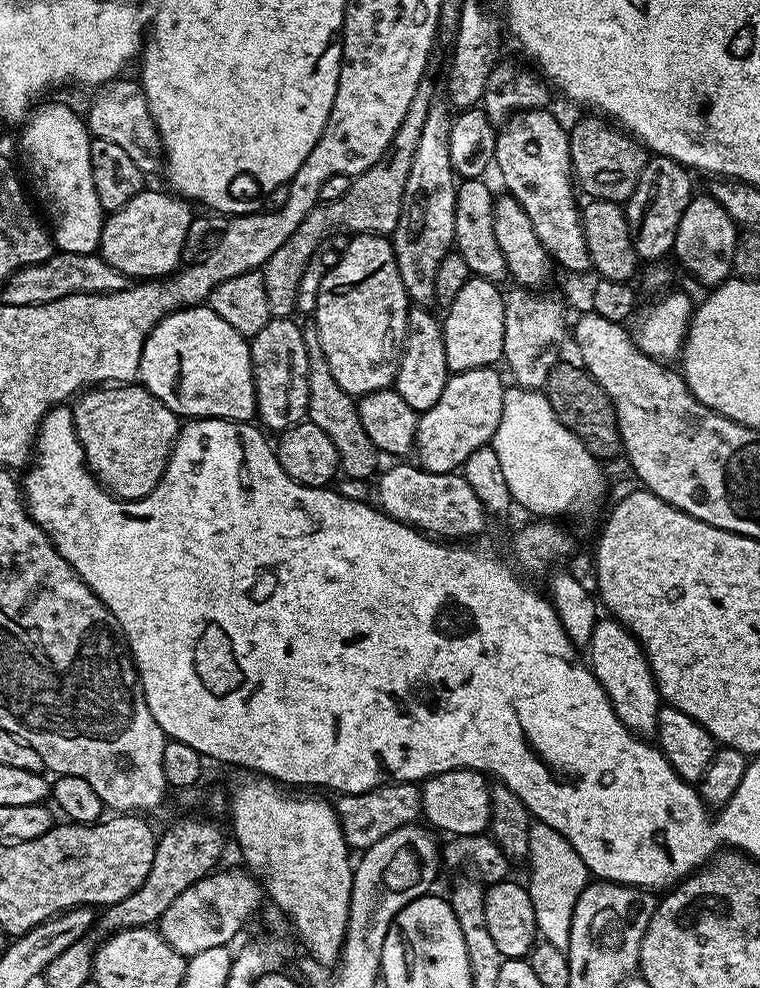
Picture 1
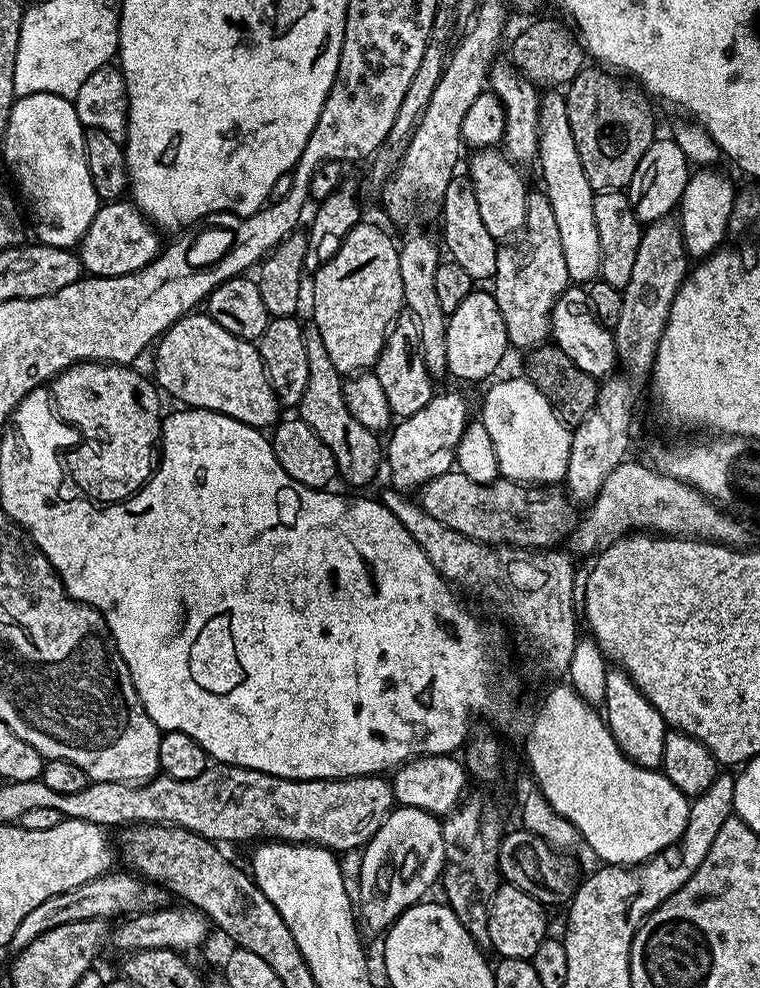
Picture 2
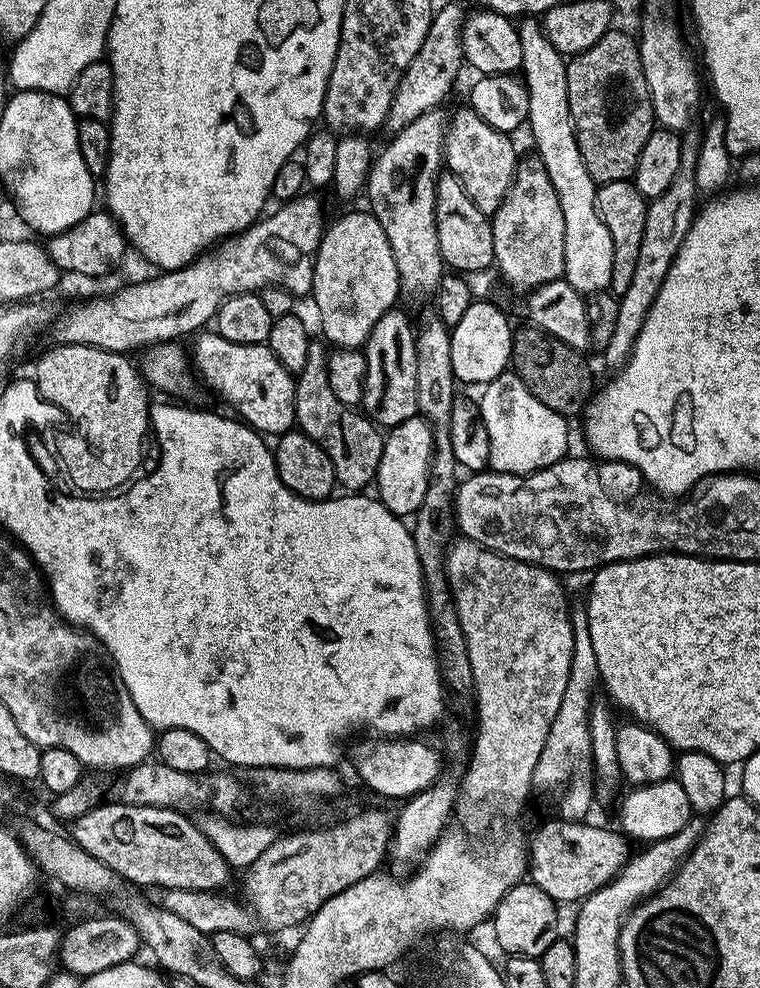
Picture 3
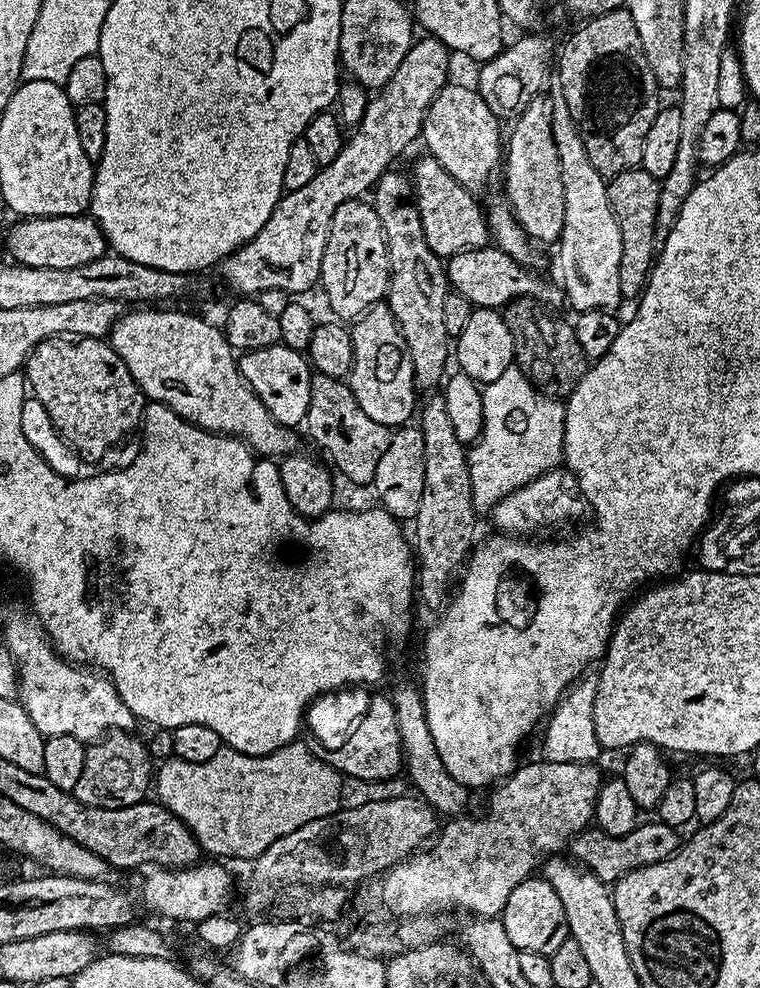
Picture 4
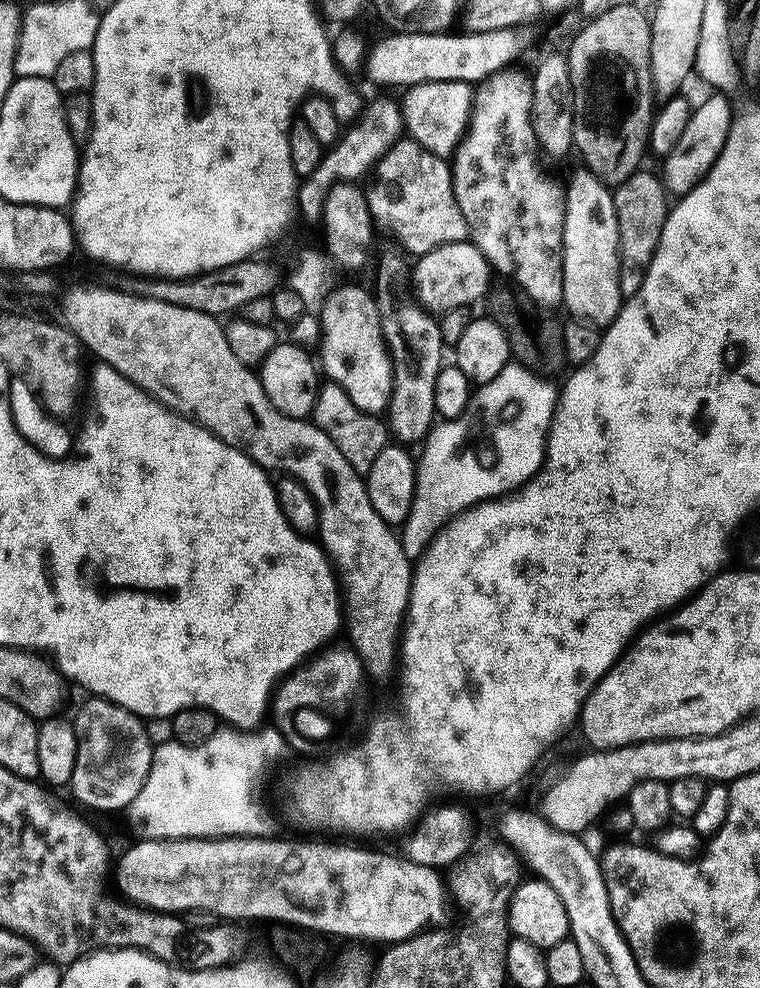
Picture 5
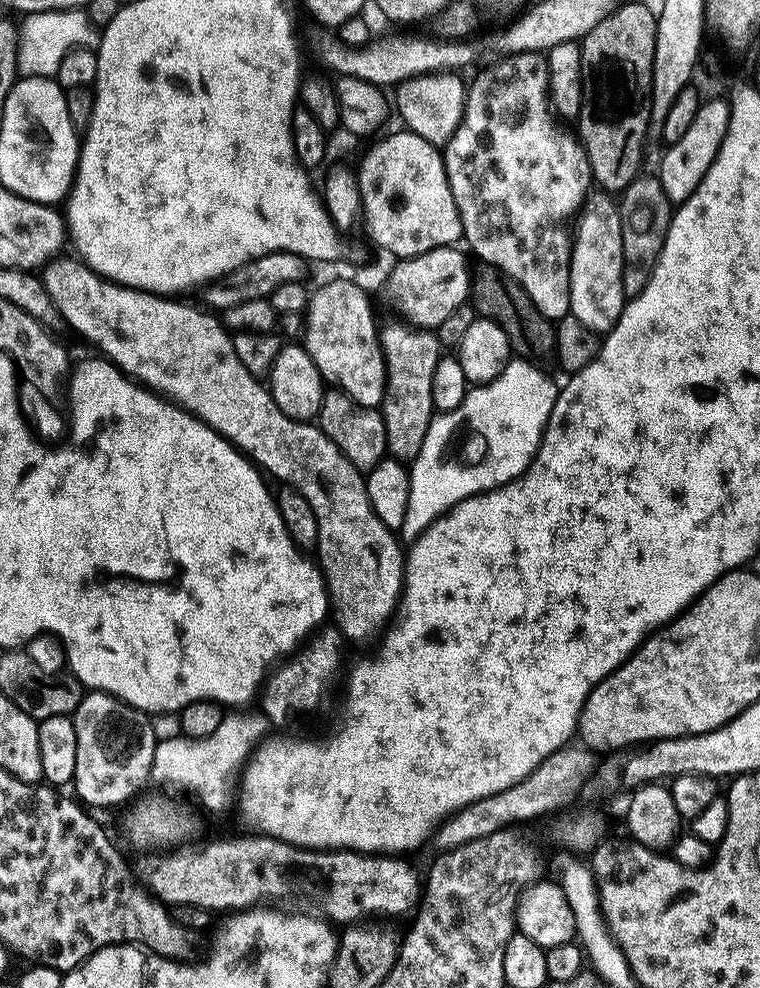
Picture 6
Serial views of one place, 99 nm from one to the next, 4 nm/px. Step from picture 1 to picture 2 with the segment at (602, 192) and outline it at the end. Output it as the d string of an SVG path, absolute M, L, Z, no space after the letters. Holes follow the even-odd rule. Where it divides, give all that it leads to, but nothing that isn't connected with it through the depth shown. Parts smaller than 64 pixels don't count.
M592 67L596 68L581 68L566 88L570 134L574 134L582 170L586 170L594 192L624 190L631 184L638 162L642 162L642 156L636 156L636 148L644 144L644 149L650 150L658 136L656 120L652 117L653 101L643 88L613 74L607 67Z

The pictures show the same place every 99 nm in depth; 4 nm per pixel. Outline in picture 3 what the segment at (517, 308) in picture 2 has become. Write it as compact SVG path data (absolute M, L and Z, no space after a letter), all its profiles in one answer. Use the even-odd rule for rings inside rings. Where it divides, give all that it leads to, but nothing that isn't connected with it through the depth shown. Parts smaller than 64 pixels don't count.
M537 155L517 163L514 180L492 221L492 259L512 288L531 290L564 275L566 222L549 171Z

